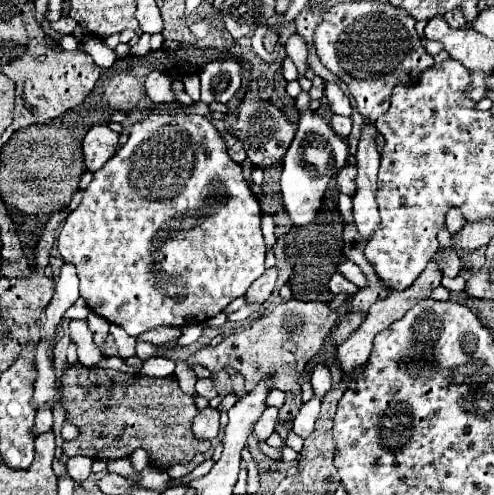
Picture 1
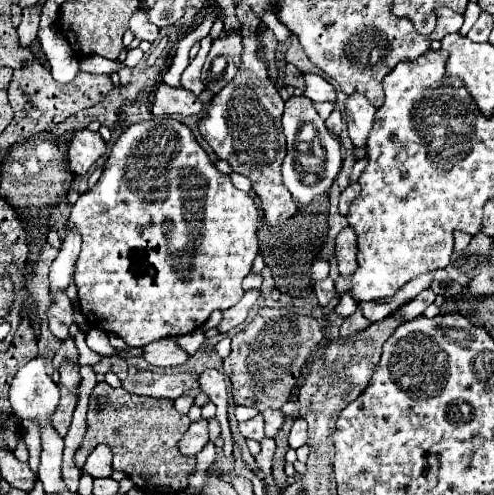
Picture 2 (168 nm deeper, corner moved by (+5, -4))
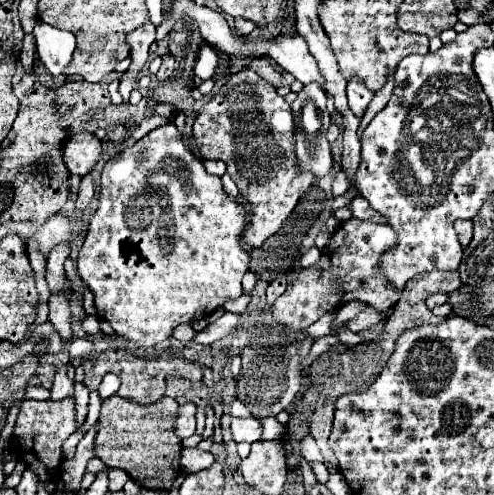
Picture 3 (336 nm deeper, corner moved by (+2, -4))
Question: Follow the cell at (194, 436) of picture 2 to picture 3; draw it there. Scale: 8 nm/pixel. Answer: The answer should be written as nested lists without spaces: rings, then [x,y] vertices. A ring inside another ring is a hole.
[[[196,447],[192,449],[182,449],[182,457],[180,457],[180,467],[186,473],[198,473],[202,469],[208,469],[214,463],[212,453],[208,451],[200,451]]]

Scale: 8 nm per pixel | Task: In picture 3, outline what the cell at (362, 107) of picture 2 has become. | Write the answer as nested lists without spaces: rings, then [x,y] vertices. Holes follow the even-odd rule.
[[[352,75],[350,81],[348,81],[346,95],[348,95],[348,105],[350,105],[352,113],[358,115],[358,117],[364,115],[368,103],[370,103],[372,97],[374,97],[374,93],[364,85],[364,81],[362,81],[360,77],[354,77],[354,75]]]

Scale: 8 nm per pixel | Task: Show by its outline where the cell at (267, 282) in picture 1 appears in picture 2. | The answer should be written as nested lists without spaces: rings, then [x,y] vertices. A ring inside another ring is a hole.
[[[249,289],[245,293],[245,297],[237,305],[233,305],[227,311],[223,311],[223,321],[219,323],[219,331],[221,333],[229,333],[237,325],[241,325],[249,317],[249,311],[259,303],[259,297],[261,297],[259,289]]]

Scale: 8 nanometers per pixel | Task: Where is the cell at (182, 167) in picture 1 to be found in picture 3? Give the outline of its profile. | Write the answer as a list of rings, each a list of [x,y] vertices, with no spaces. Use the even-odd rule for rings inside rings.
[[[164,123],[164,125],[156,127],[146,137],[142,137],[138,143],[124,149],[120,155],[116,155],[114,159],[110,159],[104,165],[104,171],[102,171],[102,199],[100,199],[100,205],[98,205],[94,217],[92,217],[86,241],[84,241],[82,249],[80,249],[80,253],[78,253],[78,263],[76,263],[78,273],[84,279],[84,283],[92,289],[92,293],[96,297],[98,315],[104,317],[104,321],[108,321],[112,325],[116,335],[120,335],[126,341],[134,343],[134,347],[152,349],[156,343],[162,343],[164,339],[168,339],[176,325],[198,321],[202,317],[210,315],[212,311],[216,311],[216,307],[222,307],[224,301],[236,299],[236,297],[242,295],[242,277],[244,277],[244,273],[248,271],[248,265],[250,265],[250,257],[242,249],[242,241],[240,241],[242,229],[246,229],[246,221],[248,221],[246,205],[238,205],[236,199],[230,199],[222,189],[220,177],[206,173],[202,161],[196,159],[186,149],[186,145],[182,141],[182,135],[174,127],[174,123]]]

